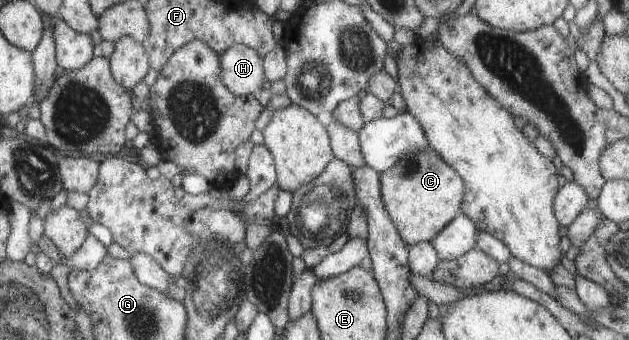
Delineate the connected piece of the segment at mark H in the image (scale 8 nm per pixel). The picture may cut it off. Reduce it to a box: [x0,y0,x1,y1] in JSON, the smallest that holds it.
[220,44,265,98]

